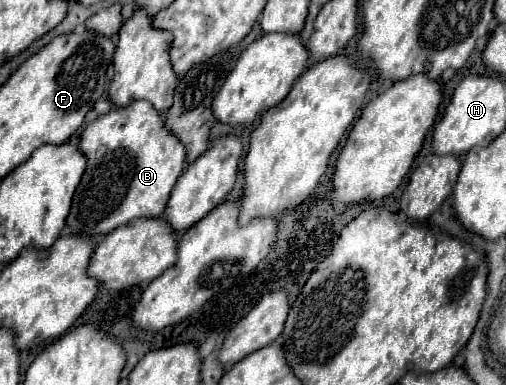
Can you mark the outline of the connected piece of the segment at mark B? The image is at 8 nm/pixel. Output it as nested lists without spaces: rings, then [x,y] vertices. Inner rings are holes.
[[[136,101],[128,107],[116,107],[110,113],[100,115],[84,129],[80,137],[80,149],[86,153],[88,165],[74,193],[72,211],[66,223],[72,233],[84,237],[108,235],[118,225],[124,225],[136,217],[160,217],[178,177],[186,167],[186,149],[178,145],[178,137],[170,137],[170,133],[162,129],[162,113],[158,113],[146,101]]]

